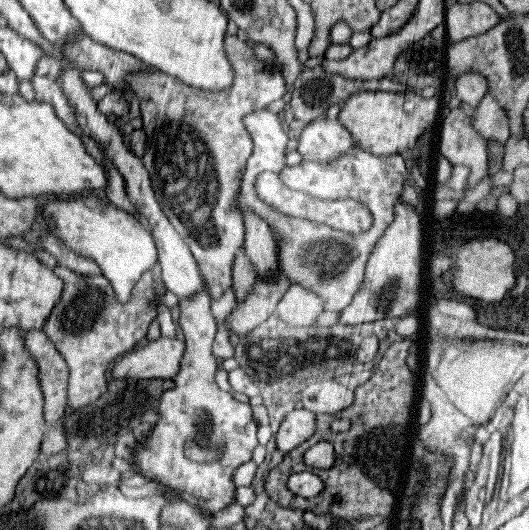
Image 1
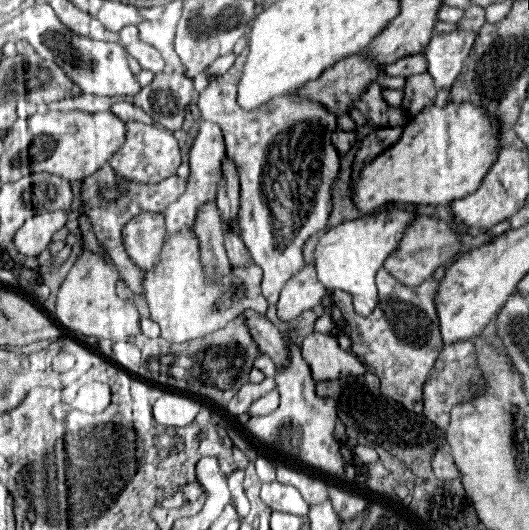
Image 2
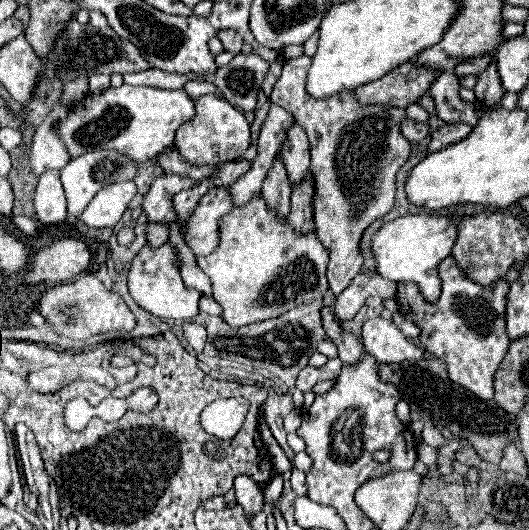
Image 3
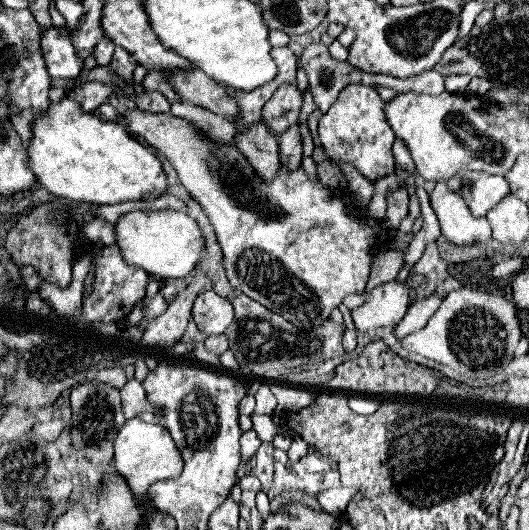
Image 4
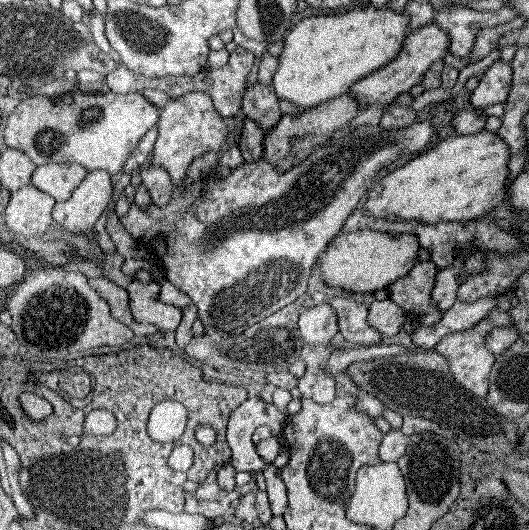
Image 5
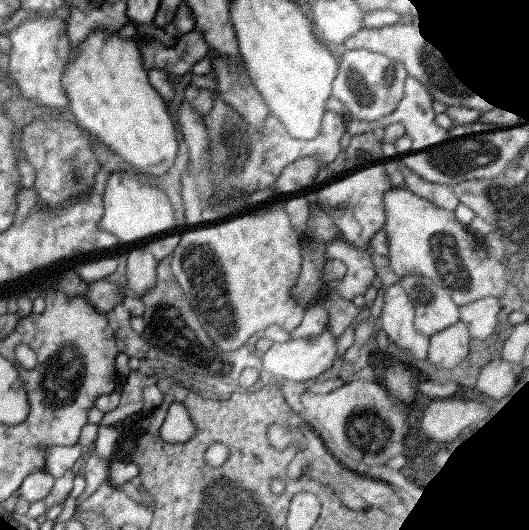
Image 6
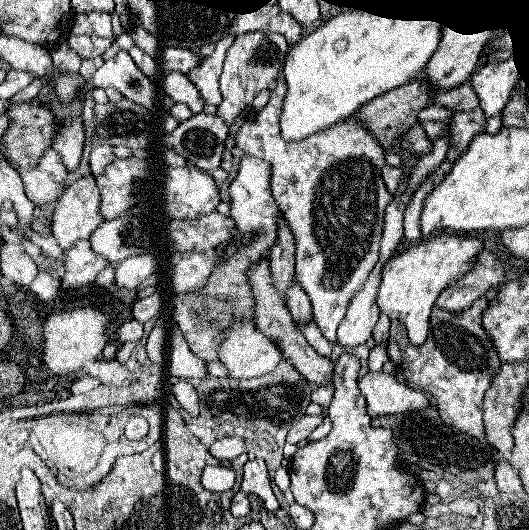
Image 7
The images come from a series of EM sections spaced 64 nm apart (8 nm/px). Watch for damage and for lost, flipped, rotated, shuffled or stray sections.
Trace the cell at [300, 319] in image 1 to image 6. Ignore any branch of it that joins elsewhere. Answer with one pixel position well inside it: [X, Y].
[239, 272]

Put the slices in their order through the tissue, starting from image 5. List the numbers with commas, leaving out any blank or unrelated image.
5, 4, 6, 3, 2, 7, 1

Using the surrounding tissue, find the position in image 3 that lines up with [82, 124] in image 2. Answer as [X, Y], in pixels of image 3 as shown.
[157, 101]

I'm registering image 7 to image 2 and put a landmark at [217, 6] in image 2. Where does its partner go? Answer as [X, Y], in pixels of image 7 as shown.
[253, 45]

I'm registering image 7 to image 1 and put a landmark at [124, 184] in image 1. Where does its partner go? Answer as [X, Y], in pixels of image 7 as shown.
[409, 221]

